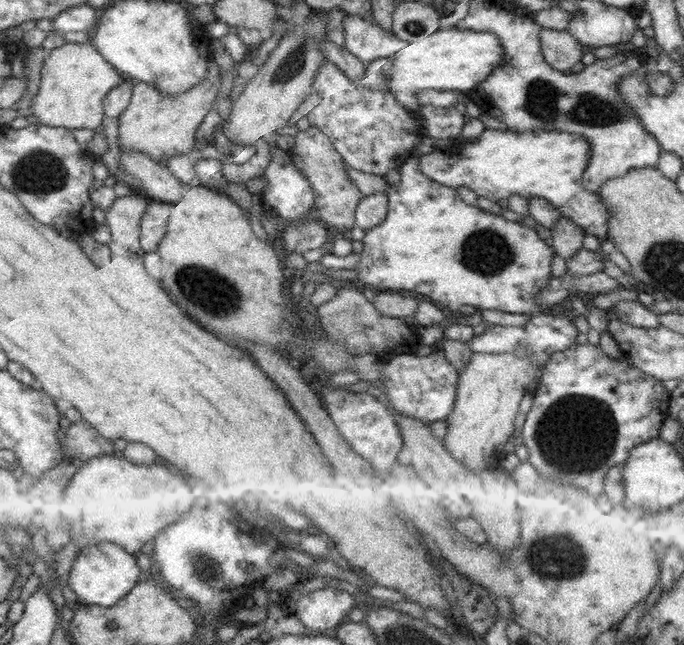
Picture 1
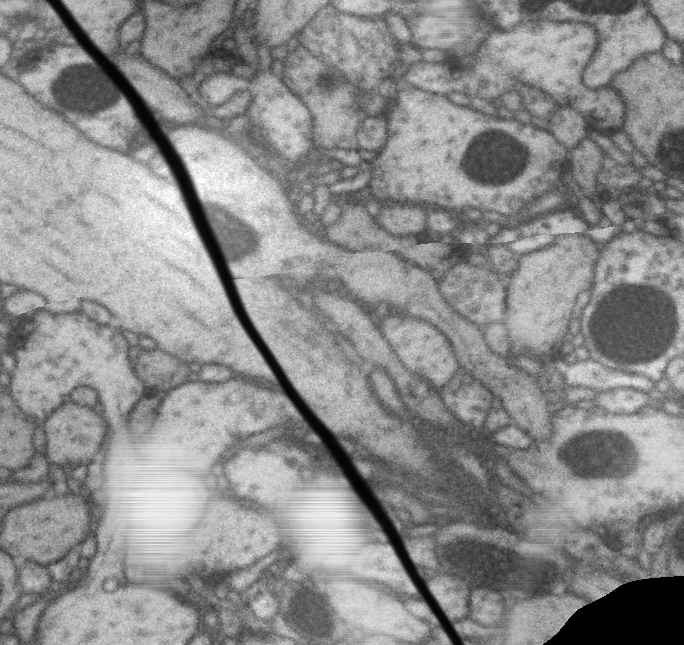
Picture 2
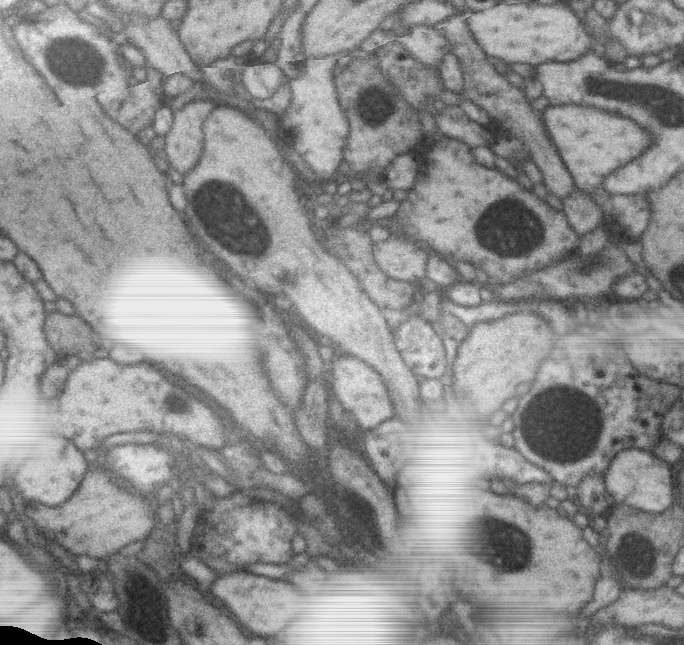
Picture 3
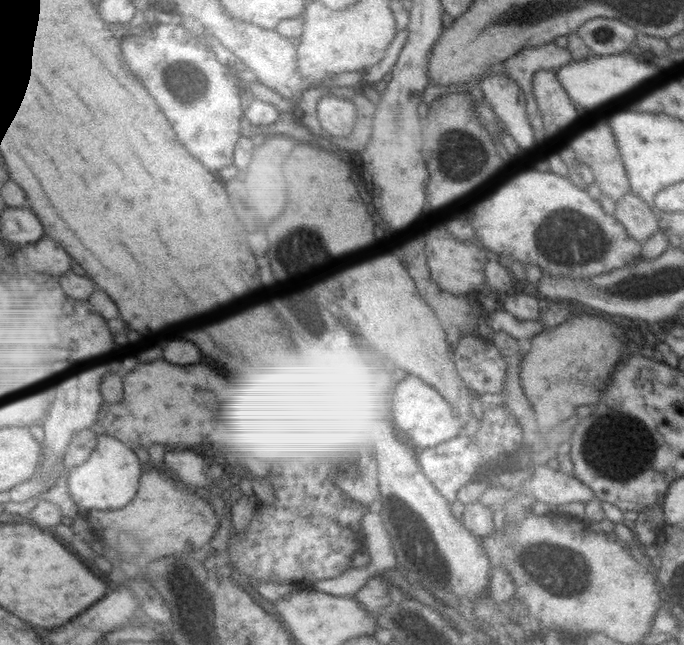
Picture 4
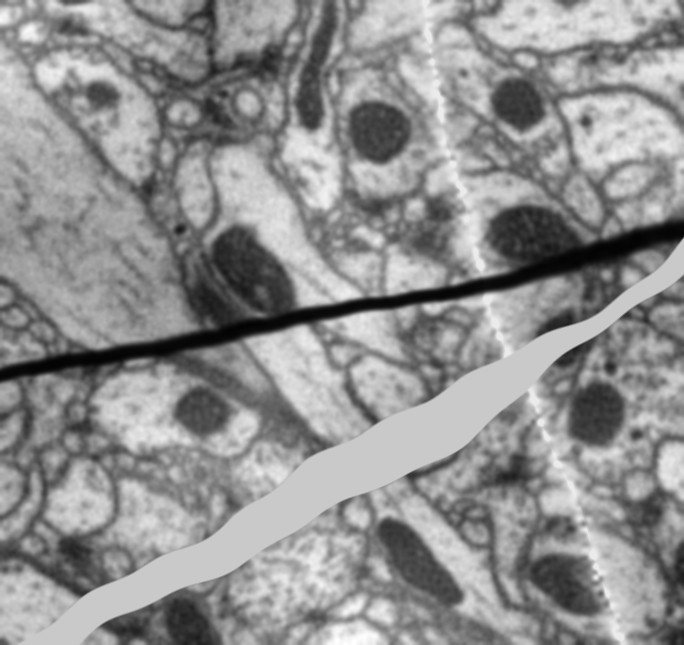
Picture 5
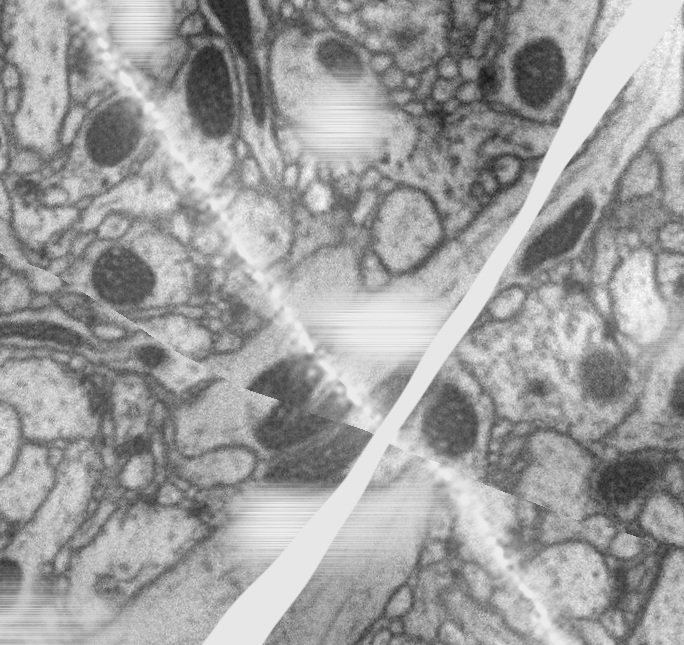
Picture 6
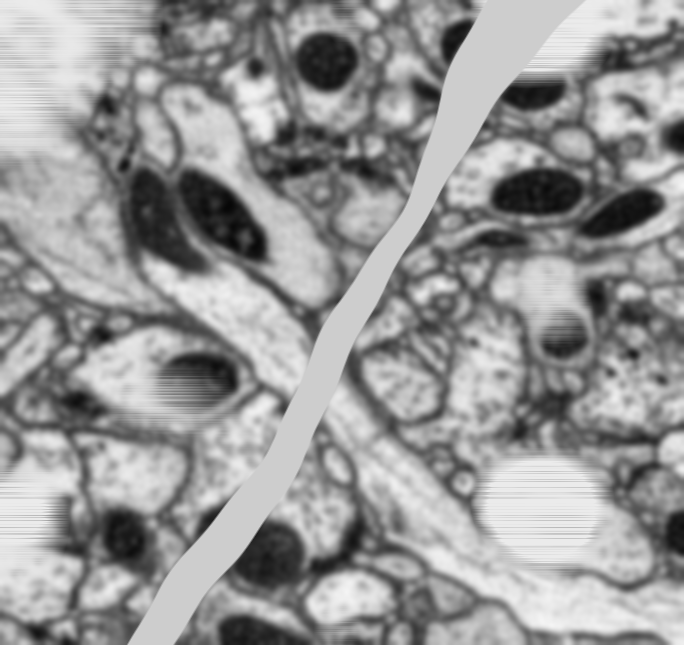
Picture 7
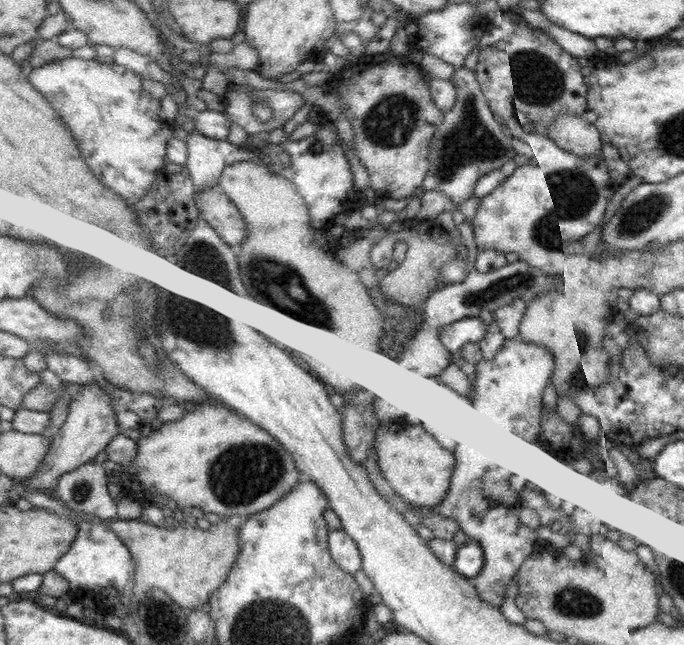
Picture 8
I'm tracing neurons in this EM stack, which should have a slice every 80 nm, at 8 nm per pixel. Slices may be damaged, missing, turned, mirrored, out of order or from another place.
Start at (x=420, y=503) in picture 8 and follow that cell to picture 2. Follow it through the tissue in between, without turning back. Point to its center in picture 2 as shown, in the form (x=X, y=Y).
(x=420, y=347)

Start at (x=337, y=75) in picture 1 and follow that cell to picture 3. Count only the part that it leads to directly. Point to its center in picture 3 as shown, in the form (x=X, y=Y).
(x=427, y=46)

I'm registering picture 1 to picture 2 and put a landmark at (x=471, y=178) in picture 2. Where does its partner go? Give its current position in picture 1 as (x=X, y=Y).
(x=462, y=270)

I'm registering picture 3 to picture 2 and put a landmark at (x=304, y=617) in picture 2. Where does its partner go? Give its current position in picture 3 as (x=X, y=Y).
(x=140, y=617)

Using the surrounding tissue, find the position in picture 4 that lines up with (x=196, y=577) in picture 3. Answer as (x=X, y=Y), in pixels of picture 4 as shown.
(x=249, y=589)

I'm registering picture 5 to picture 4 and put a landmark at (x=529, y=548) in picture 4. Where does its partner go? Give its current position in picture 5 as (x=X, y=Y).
(x=531, y=559)

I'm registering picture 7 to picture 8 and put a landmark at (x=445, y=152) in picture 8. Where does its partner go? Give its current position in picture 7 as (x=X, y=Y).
(x=380, y=98)

